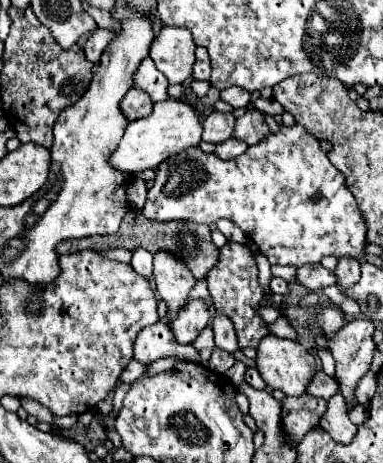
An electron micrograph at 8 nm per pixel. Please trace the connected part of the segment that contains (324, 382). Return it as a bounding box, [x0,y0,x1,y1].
[307,371,337,399]

